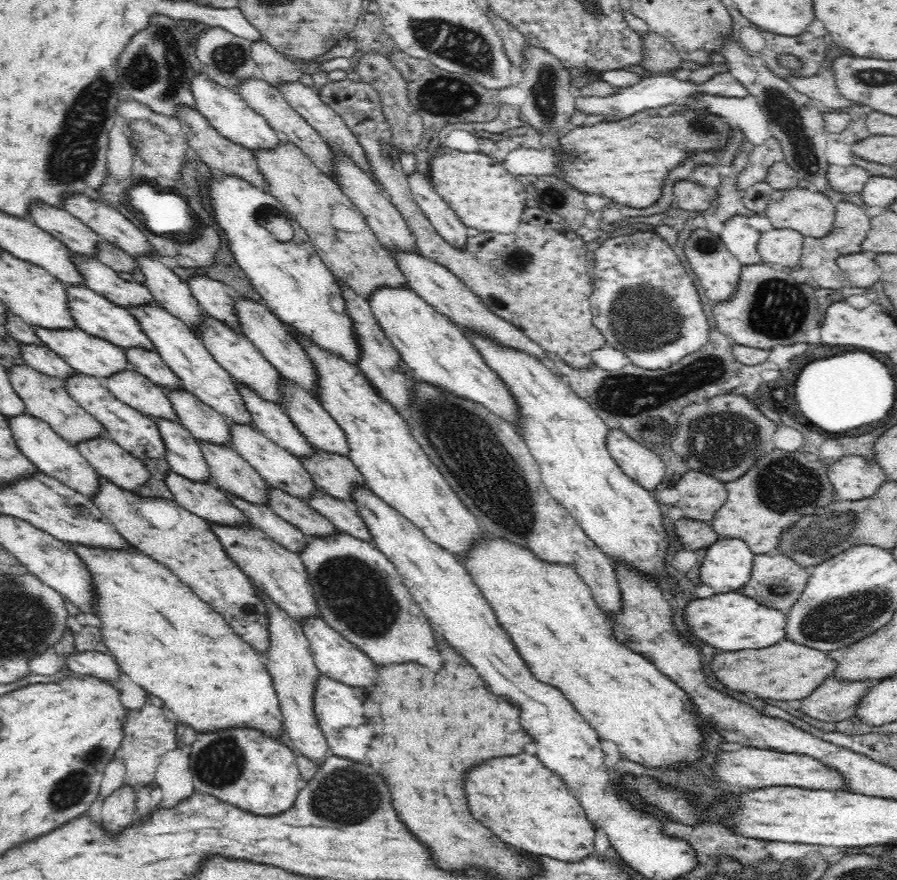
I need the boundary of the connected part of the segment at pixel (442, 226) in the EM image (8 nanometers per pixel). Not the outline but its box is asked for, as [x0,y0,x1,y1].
[407,171,468,249]

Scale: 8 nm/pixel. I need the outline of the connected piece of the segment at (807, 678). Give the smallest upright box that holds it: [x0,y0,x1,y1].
[710,638,836,702]

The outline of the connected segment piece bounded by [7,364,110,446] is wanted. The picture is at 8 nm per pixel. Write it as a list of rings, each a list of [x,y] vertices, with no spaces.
[[[26,364],[11,367],[7,370],[7,375],[11,387],[25,404],[25,413],[44,421],[68,444],[77,446],[80,442],[94,438],[110,438],[104,425],[100,424],[94,416],[71,397],[71,394],[65,389],[64,380],[38,372]]]

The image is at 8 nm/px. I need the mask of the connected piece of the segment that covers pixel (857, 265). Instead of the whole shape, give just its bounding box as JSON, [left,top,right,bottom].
[836,251,880,289]

